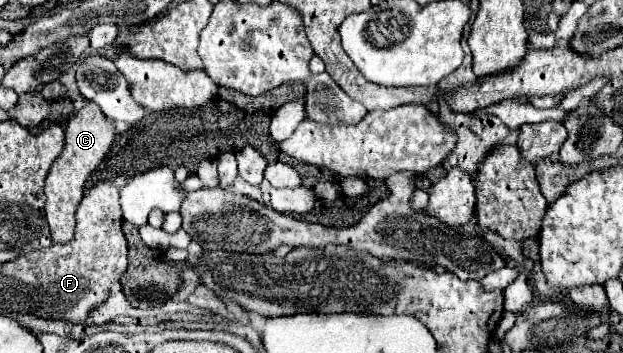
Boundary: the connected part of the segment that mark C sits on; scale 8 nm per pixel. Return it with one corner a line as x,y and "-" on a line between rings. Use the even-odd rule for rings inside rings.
87,102
65,126
65,146
63,152
55,158
47,182
45,182
45,214
51,228
53,242
69,242
75,230
75,212
83,198
83,186
91,170
103,160
107,150
115,140
115,122
105,118
93,102

